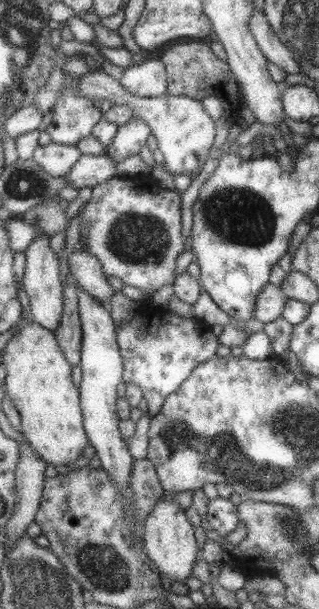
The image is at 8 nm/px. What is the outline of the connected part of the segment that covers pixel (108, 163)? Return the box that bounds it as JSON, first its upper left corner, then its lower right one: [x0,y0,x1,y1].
[66,155,118,189]

